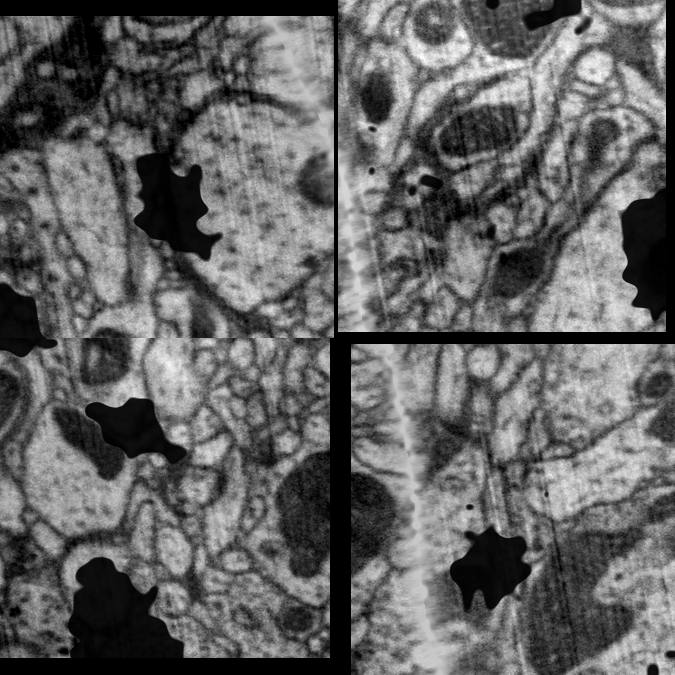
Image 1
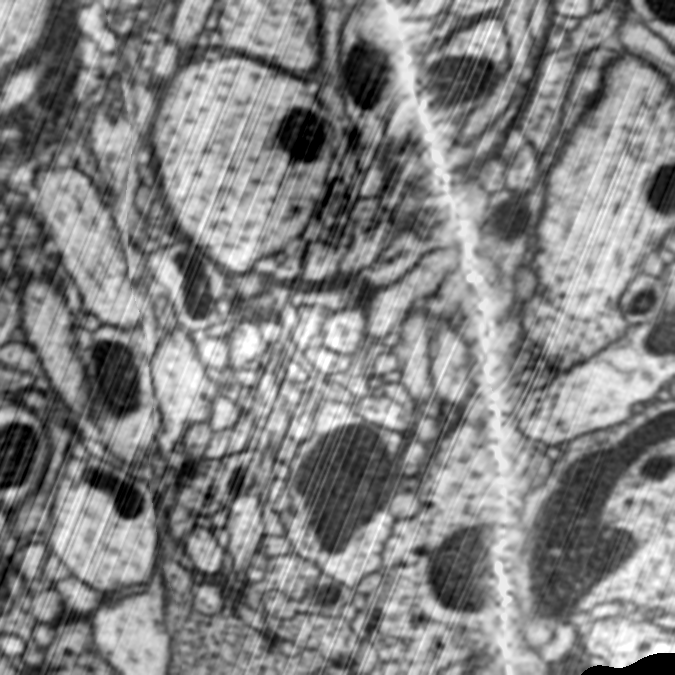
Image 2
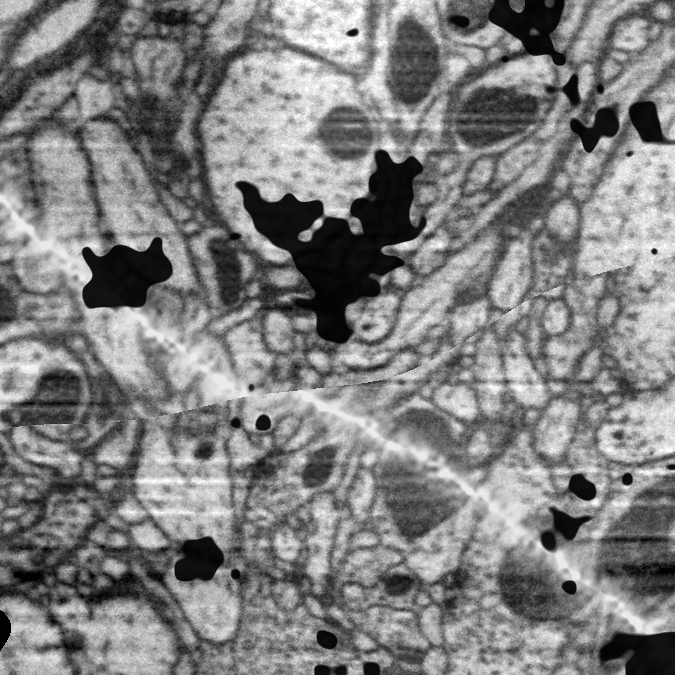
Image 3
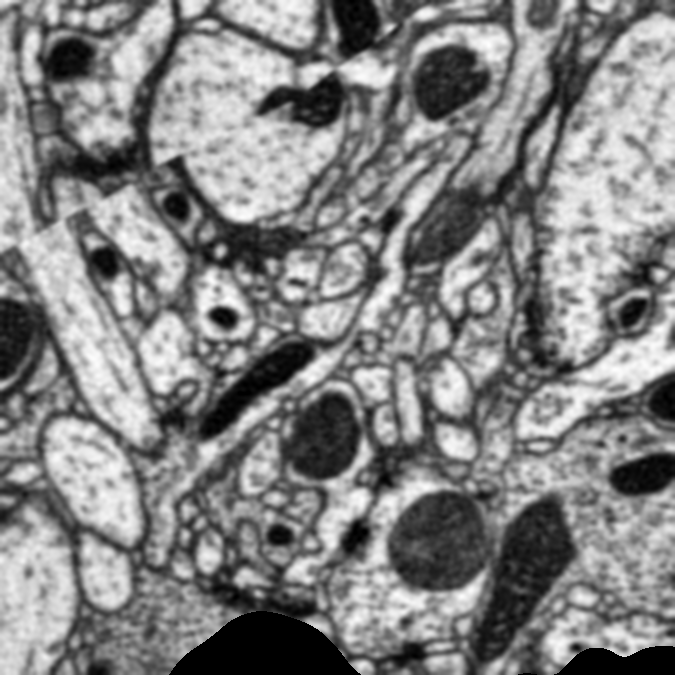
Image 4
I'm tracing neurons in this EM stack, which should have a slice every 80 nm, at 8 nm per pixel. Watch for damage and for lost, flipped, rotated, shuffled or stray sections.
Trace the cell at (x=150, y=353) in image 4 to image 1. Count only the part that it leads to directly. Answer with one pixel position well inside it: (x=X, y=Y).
(x=168, y=369)

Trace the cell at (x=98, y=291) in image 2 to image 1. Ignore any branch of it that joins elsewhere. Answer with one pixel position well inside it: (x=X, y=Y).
(x=81, y=177)

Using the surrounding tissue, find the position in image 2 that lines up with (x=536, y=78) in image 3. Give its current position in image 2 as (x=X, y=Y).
(x=483, y=46)

